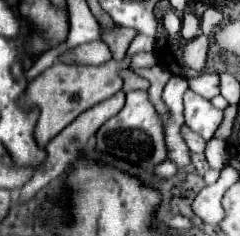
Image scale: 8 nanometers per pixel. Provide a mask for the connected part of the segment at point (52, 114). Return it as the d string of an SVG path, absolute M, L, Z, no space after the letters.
M136 36L132 40L132 44L130 44L128 58L124 62L108 60L108 62L104 62L100 66L70 66L70 64L62 64L60 60L56 60L54 66L50 66L38 78L34 78L30 82L30 86L28 86L28 94L22 96L22 104L24 106L38 106L40 108L40 120L36 124L38 142L46 146L60 130L64 130L82 112L86 112L94 104L114 96L122 88L122 80L120 80L118 72L122 68L128 68L128 62L130 62L132 54L136 54L140 50L154 50L152 44L154 44L152 38Z

